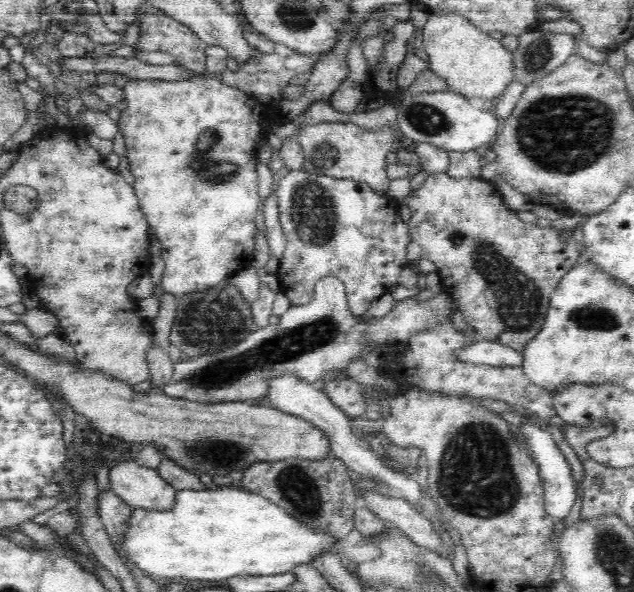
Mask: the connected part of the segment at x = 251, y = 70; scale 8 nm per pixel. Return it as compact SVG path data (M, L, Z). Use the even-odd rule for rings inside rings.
M279 47L272 53L249 58L247 63L240 64L235 71L226 69L224 74L220 75L220 80L221 83L229 84L229 87L237 88L246 94L250 94L263 104L277 107L282 99L281 89L294 82L295 78L308 72L317 60L320 60L320 54L309 55L307 53L299 53L290 47L284 47L283 49Z

